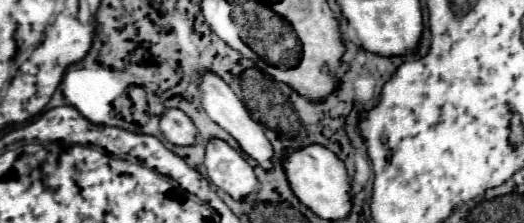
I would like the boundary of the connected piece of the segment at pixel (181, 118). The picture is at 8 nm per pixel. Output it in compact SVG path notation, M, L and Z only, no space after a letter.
M179 109L165 111L165 115L161 117L161 131L167 141L179 147L189 147L197 141L197 129L193 121Z

